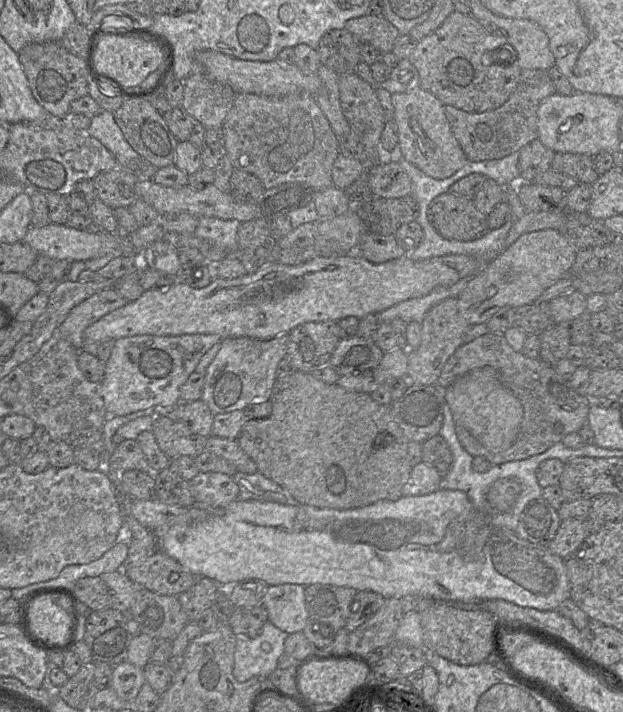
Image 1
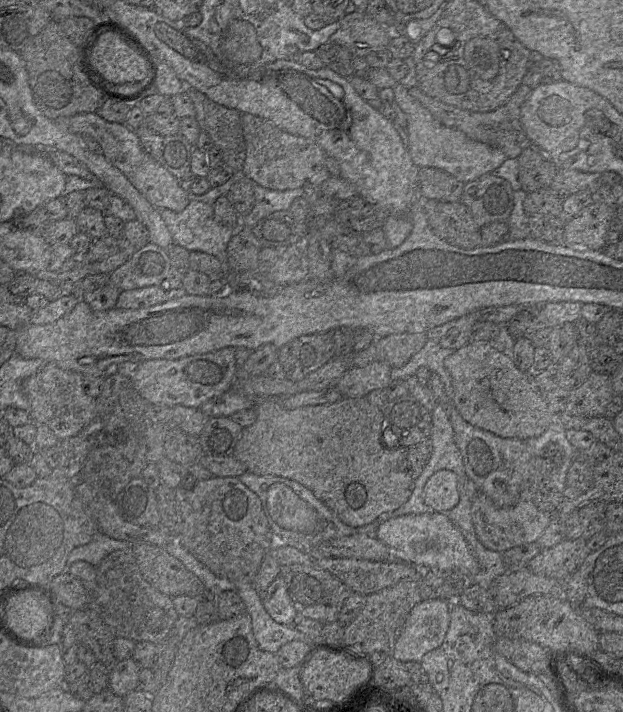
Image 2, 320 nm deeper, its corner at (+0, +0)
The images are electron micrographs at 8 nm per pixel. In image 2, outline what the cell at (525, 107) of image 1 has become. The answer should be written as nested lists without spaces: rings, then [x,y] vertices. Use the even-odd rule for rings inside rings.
[[[521,84],[509,100],[499,108],[489,112],[473,112],[437,101],[424,94],[417,87],[408,89],[408,93],[429,110],[441,124],[462,131],[473,140],[498,148],[507,158],[518,158],[523,149],[529,144],[521,124],[521,106],[531,91],[532,89],[529,86]]]

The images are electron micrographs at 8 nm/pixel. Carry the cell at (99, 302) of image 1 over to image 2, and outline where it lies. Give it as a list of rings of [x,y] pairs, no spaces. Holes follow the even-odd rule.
[[[157,286],[143,287],[122,291],[117,300],[116,308],[141,309],[163,303],[169,299],[180,297],[185,292],[180,289],[166,291]]]

